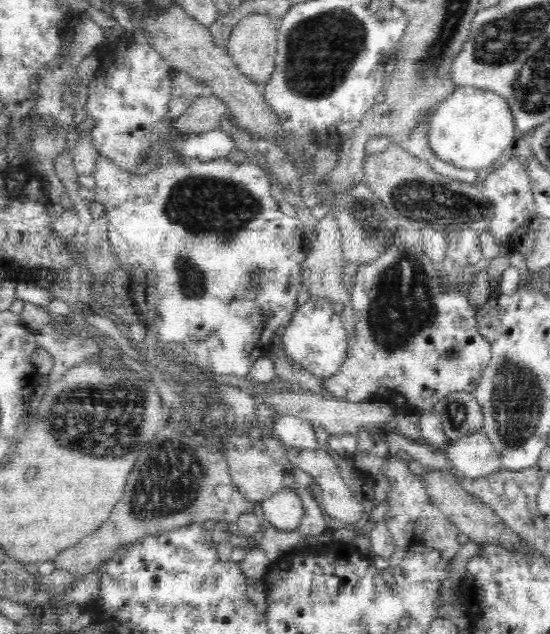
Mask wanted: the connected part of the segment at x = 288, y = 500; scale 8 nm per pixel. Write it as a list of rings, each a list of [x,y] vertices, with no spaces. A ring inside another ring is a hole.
[[[284,486],[277,494],[261,502],[265,520],[280,532],[294,532],[305,510],[296,491]]]

